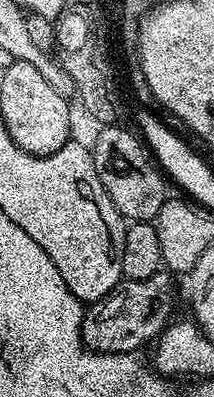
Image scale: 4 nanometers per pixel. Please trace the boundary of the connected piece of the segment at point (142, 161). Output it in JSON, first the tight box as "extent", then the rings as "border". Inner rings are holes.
{"extent":[91,127,166,222],"border":[[[101,127],[96,141],[91,141],[94,170],[98,170],[98,178],[106,194],[110,194],[110,202],[114,202],[125,221],[152,222],[155,221],[158,210],[162,210],[166,199],[166,176],[144,140],[132,128],[133,133],[122,127]]]}

